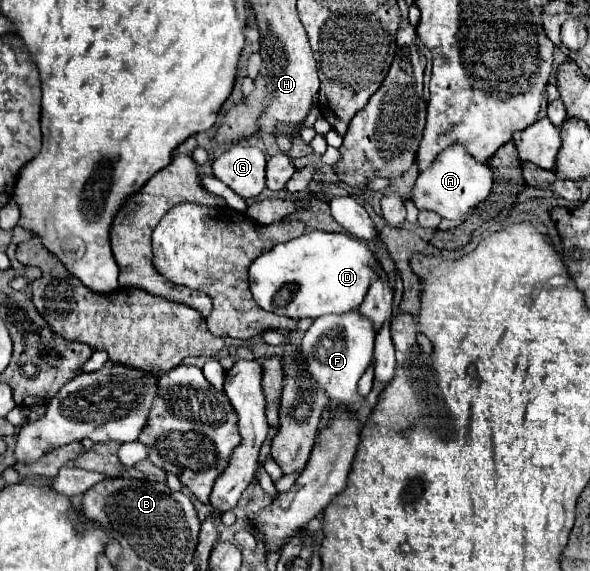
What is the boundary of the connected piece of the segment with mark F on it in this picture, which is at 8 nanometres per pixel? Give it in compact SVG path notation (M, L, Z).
M356 311L346 315L322 315L314 319L312 327L304 333L300 345L300 359L306 363L310 377L332 399L342 403L350 413L358 413L364 405L364 397L358 393L358 379L370 365L374 349L374 329L366 317L358 317Z

